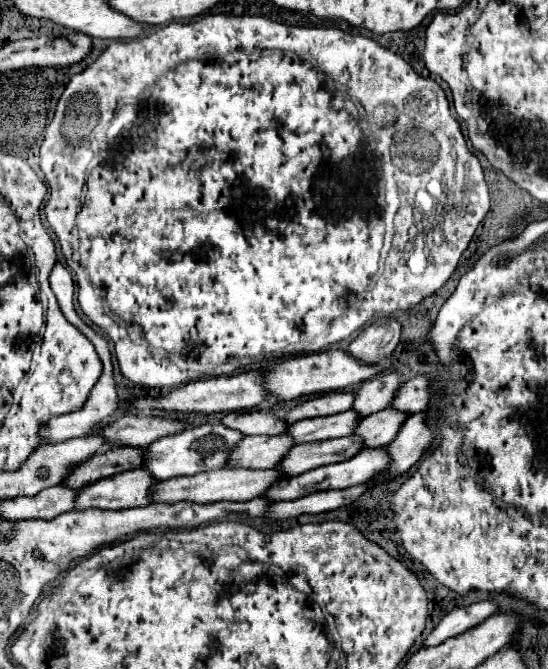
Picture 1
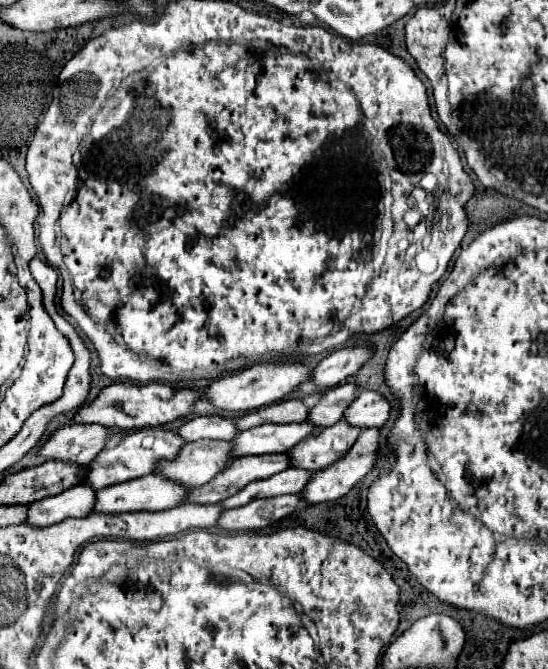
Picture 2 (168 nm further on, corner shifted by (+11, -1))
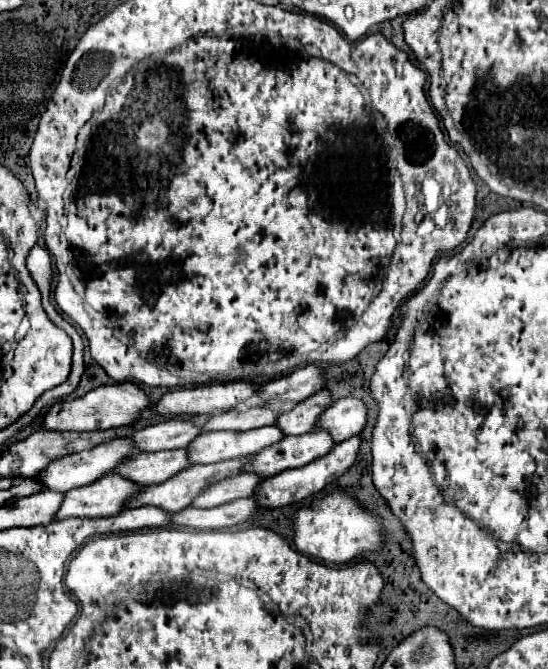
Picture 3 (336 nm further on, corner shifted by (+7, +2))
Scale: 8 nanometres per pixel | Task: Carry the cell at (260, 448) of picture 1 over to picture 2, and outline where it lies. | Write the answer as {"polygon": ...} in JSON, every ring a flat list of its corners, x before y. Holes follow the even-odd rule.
{"polygon":[[195,441,183,445,181,453,175,461,161,461,159,473,169,479,181,481,187,487,207,485,221,469,225,469,233,457,229,457,229,449,233,449,227,441]]}

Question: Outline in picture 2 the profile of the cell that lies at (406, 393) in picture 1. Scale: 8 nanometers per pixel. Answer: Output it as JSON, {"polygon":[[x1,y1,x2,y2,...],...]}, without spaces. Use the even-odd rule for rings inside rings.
{"polygon":[[359,391,357,399,347,407,345,419,357,427,383,427,391,415,391,403,377,391]]}

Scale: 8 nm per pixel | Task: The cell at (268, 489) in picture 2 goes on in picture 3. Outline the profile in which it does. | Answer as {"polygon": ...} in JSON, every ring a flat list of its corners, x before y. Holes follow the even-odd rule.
{"polygon":[[237,474,233,478,225,478,221,482,215,482,213,486,205,486,205,490,193,500,193,508,213,508,221,506,225,502,237,500,237,498,249,498,253,494,253,488,263,478,257,474]]}

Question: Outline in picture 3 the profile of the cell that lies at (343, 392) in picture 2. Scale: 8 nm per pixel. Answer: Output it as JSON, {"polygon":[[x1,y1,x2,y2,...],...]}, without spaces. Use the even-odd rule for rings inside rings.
{"polygon":[[319,390,317,394,311,394,307,400,297,404,293,410,279,414,275,426,281,426,285,434,305,434,315,428,315,422,319,420,321,412,331,406,333,398,327,390]]}

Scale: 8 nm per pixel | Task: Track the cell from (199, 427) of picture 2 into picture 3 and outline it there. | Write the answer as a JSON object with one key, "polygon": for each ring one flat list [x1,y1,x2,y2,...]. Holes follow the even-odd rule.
{"polygon":[[167,420,143,430,135,430,129,438,143,452,157,452,185,448,199,434,201,426,195,426,189,420]]}

